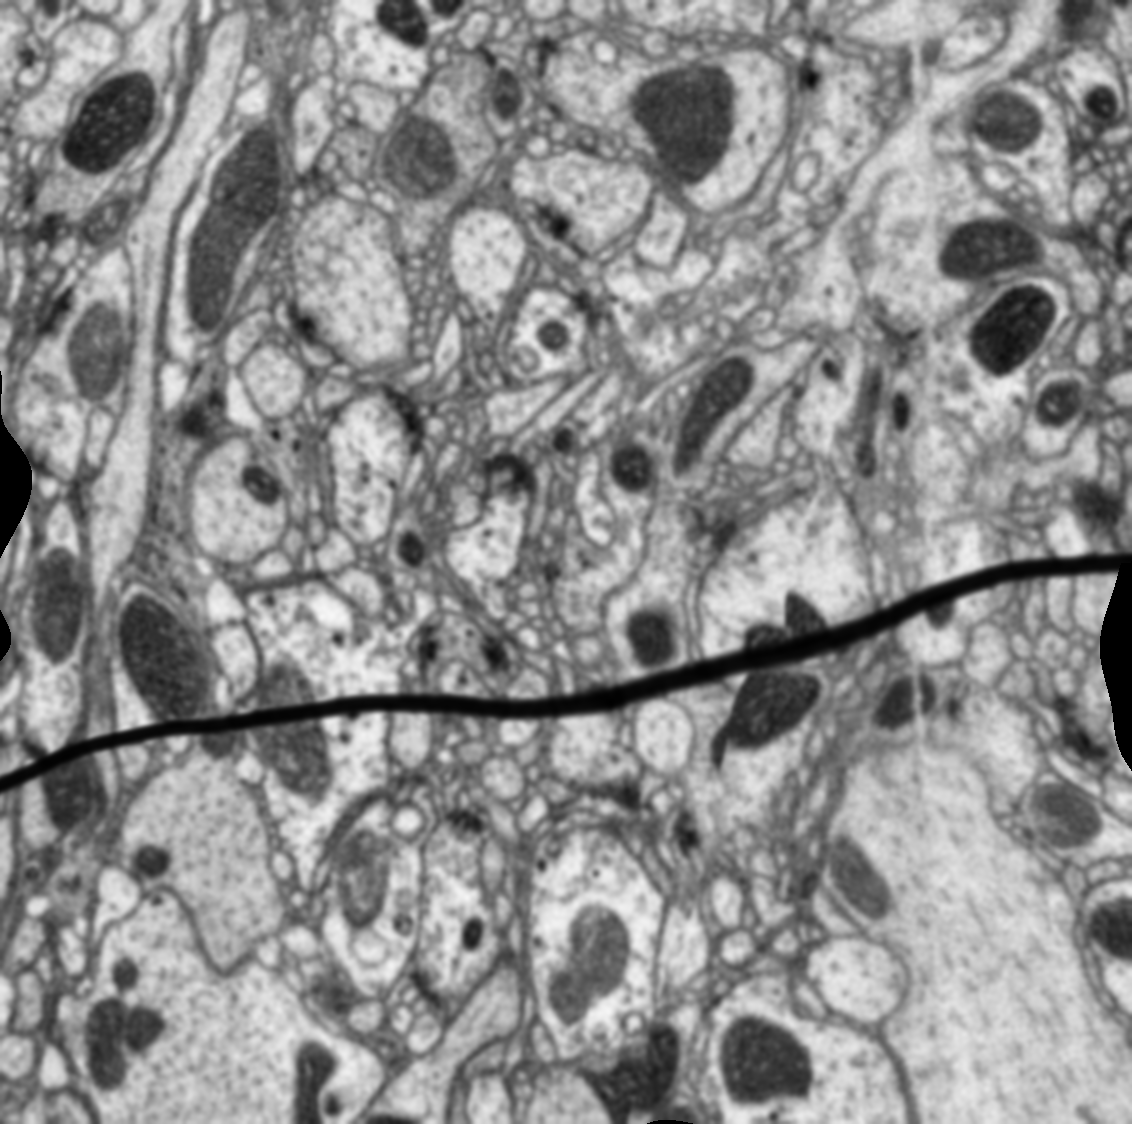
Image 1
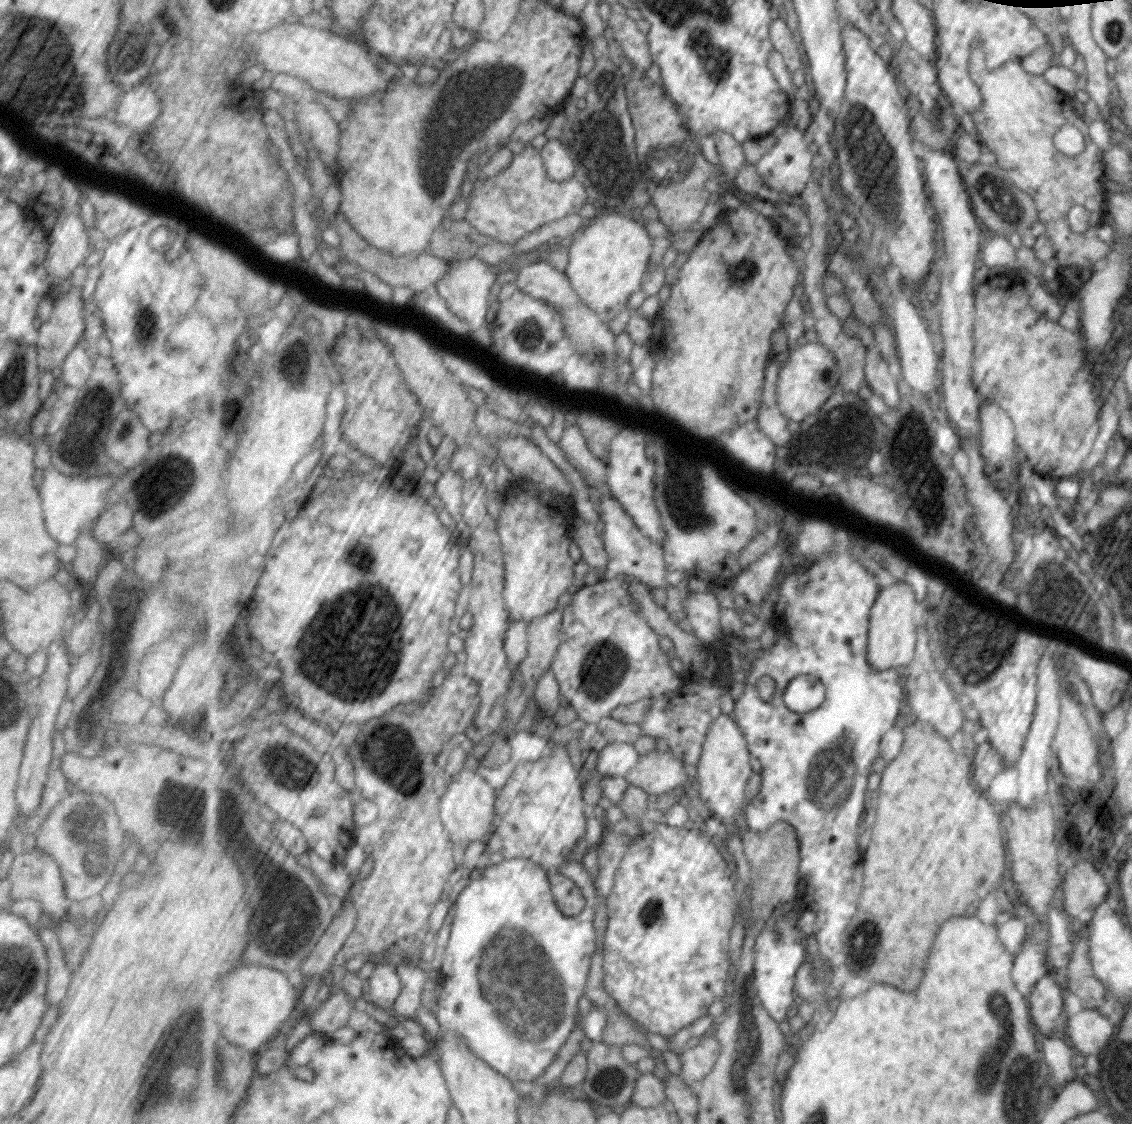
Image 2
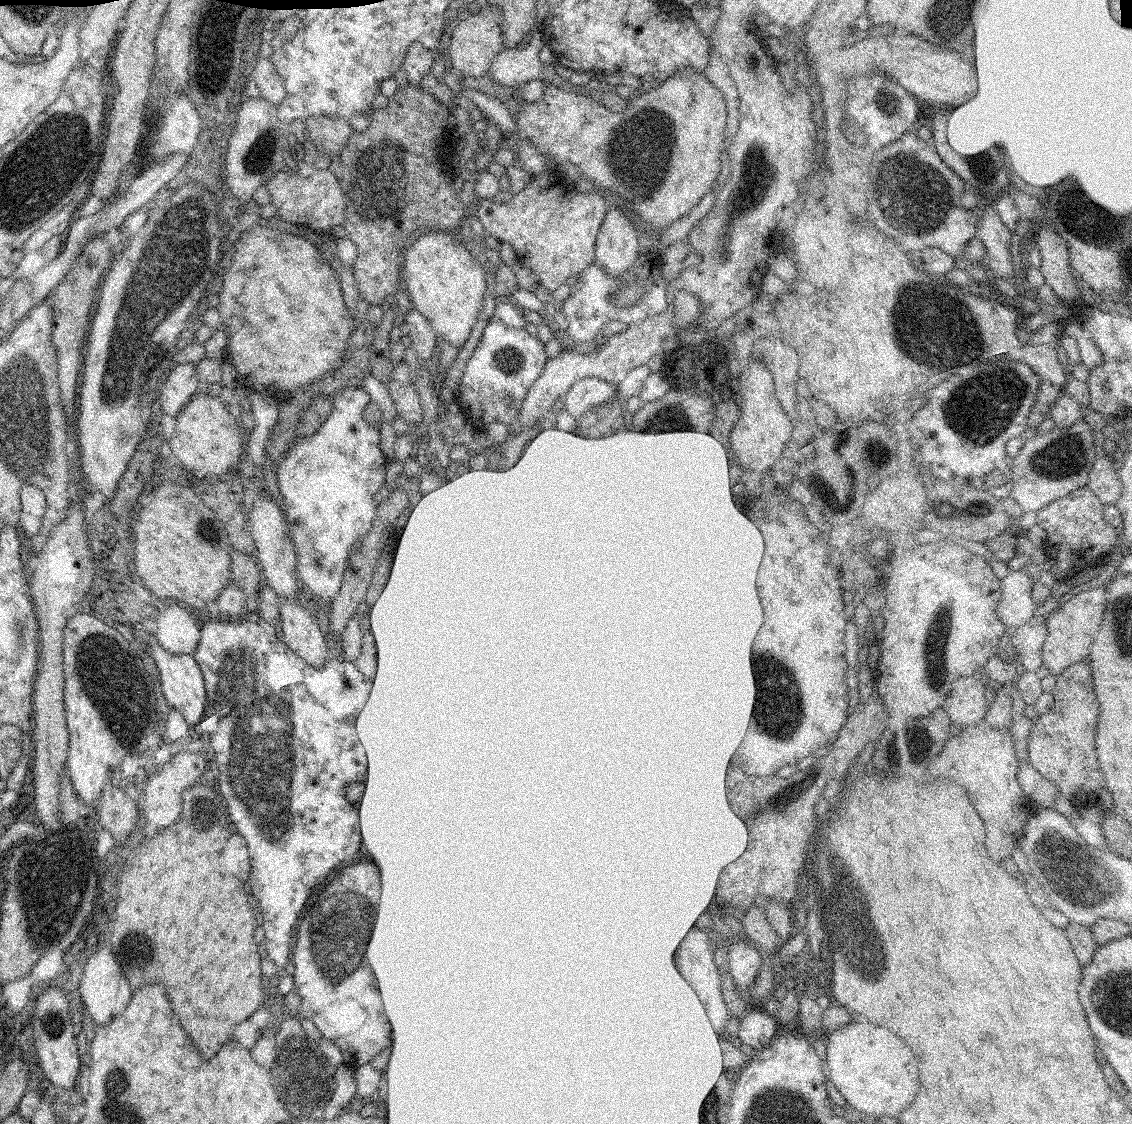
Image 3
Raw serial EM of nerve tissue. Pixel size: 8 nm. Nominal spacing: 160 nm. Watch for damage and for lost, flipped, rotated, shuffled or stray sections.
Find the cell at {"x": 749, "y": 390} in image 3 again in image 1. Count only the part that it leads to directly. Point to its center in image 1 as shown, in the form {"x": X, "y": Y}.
{"x": 823, "y": 411}

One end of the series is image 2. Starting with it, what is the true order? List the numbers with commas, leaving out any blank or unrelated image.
2, 1, 3

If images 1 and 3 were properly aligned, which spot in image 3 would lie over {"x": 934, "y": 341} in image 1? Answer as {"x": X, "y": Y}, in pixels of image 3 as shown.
{"x": 906, "y": 412}

